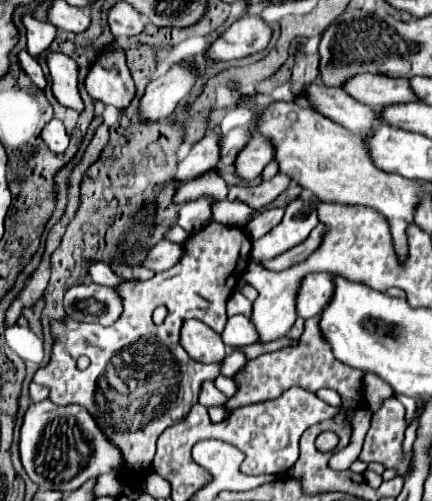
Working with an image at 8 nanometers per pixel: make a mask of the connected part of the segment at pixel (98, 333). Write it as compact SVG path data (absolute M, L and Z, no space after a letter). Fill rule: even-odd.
M211 222L209 226L205 226L203 230L199 230L199 234L193 234L191 240L185 246L187 246L187 254L181 258L179 266L173 266L171 270L165 270L161 274L155 274L147 282L127 282L127 284L117 286L117 290L119 290L119 294L123 298L123 314L121 314L121 318L113 326L103 328L99 324L79 324L79 328L69 330L67 324L65 324L65 320L51 322L51 332L53 332L53 338L55 338L51 362L45 368L39 368L37 374L35 374L35 382L37 384L43 384L43 386L47 386L51 390L51 396L49 398L55 404L61 404L61 406L79 404L79 406L87 408L95 418L99 418L97 416L99 410L105 416L111 416L111 396L109 396L109 392L105 388L107 382L103 382L103 378L107 376L107 366L111 366L111 358L115 356L115 352L123 350L123 346L131 346L129 350L133 350L133 356L123 356L123 358L115 360L115 364L113 364L115 366L115 374L119 378L123 378L127 386L131 386L131 394L141 392L141 400L137 400L137 402L141 406L141 412L145 412L147 416L151 412L151 420L147 424L143 424L143 418L141 418L137 430L125 430L125 432L121 432L119 428L127 428L129 416L111 416L111 418L107 418L107 422L105 420L99 422L99 426L105 430L105 434L123 450L123 456L125 456L125 478L127 480L133 478L133 466L135 464L149 464L153 460L153 456L155 456L155 444L157 444L159 434L167 426L171 426L171 424L175 424L175 422L179 422L179 420L183 420L187 416L187 412L191 410L191 406L199 398L199 390L201 390L203 380L215 380L221 374L221 362L201 364L201 362L191 360L187 356L187 352L179 344L179 332L181 332L183 322L192 318L204 322L218 334L223 332L225 322L227 322L227 314L225 314L227 298L231 296L231 292L235 290L239 278L243 276L243 270L247 268L249 254L251 254L251 240L249 240L249 236L241 228L229 228L229 226L223 226L219 222ZM157 306L165 306L167 312L169 312L167 318L165 318L165 322L161 326L157 326L151 320L153 310ZM79 356L87 356L89 358L89 368L85 368L85 370L79 370L77 368L77 358ZM109 420L113 420L117 426L113 428L109 424Z

